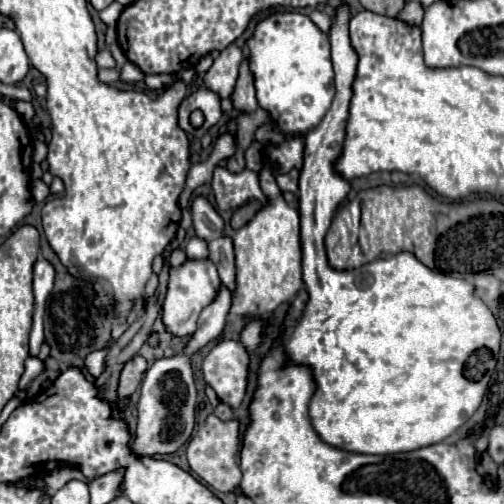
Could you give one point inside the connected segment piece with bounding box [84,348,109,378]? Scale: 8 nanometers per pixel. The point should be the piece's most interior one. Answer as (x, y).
(94, 362)

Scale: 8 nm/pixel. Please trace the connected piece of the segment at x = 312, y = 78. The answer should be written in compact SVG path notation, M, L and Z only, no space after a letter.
M276 11L256 23L250 39L246 41L246 49L248 49L250 71L254 75L258 105L270 113L272 121L286 135L306 135L308 131L312 131L322 121L322 115L326 115L334 99L334 71L332 71L328 35L320 31L312 23L312 19L304 13Z

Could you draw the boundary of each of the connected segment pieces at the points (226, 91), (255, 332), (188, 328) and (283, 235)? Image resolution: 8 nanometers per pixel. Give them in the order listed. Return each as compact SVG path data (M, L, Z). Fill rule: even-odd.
M236 45L226 47L212 63L212 67L204 73L204 85L218 93L220 97L230 97L234 91L234 83L238 79L238 65L242 61L242 49Z
M254 319L242 331L242 345L246 349L256 349L260 345L260 339L262 339L262 321Z
M188 259L178 267L170 269L170 281L168 281L168 293L162 305L162 323L166 331L174 337L190 337L196 331L196 321L200 311L210 305L218 293L220 277L216 271L216 265L210 259Z
M264 167L260 173L260 189L268 195L270 203L260 209L250 223L232 235L236 253L236 289L232 293L232 313L240 317L266 315L278 305L290 301L302 289L300 265L300 217L298 211L284 201L274 173Z

